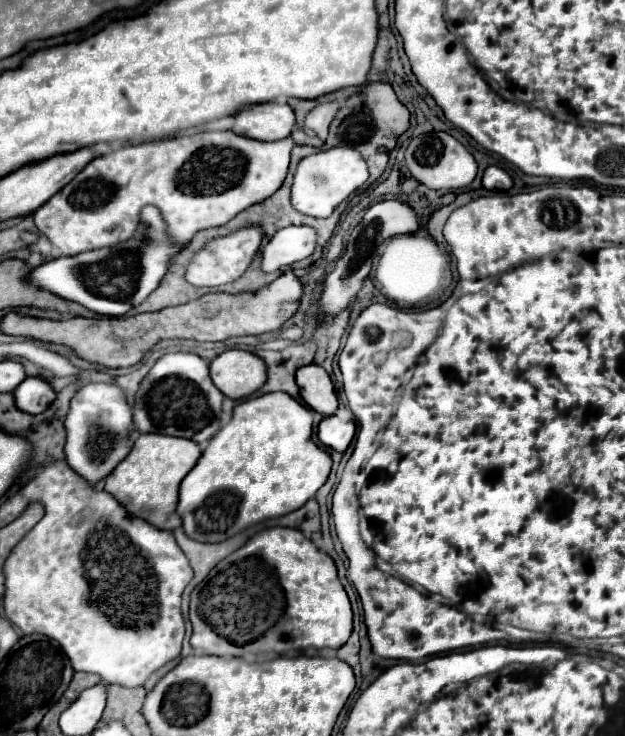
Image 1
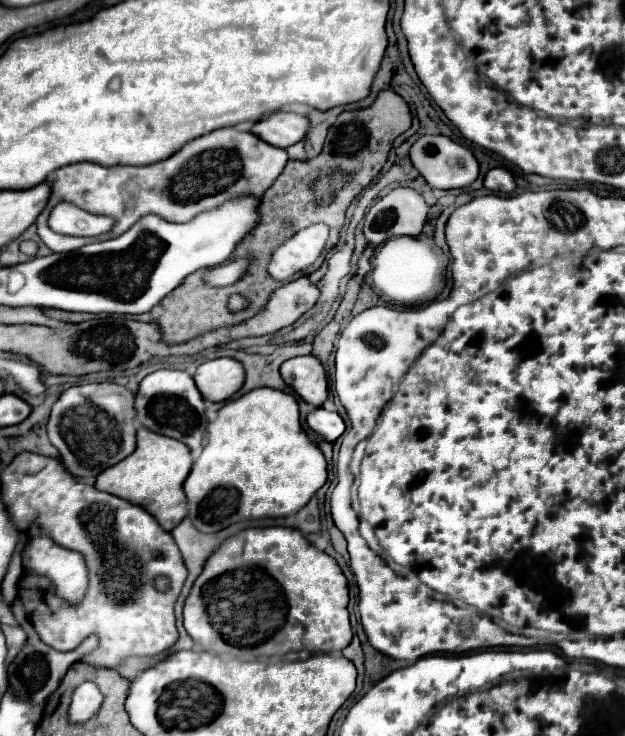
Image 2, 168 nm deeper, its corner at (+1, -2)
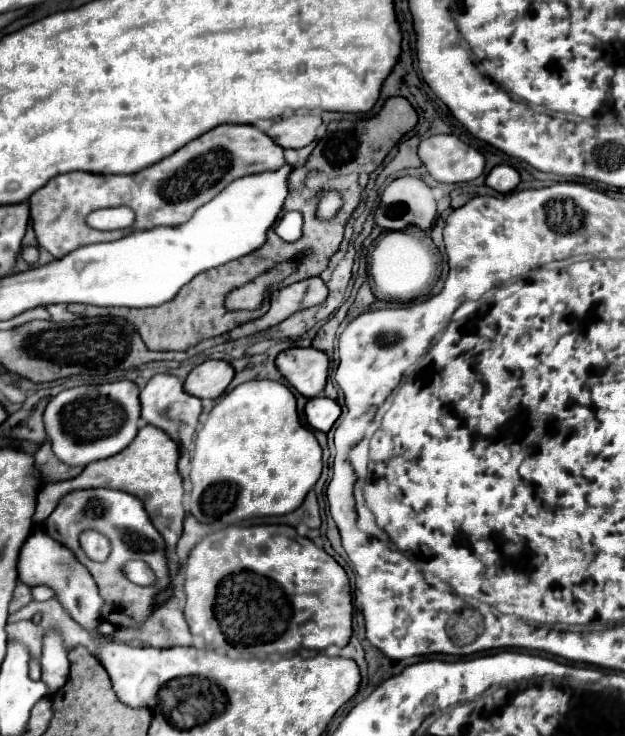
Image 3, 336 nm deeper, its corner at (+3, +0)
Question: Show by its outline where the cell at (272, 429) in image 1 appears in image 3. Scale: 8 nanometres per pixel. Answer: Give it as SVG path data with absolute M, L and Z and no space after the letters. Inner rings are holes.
M251 380L221 396L197 434L191 458L193 492L189 512L203 524L225 526L255 516L281 516L297 510L321 476L321 446L311 430L301 426L295 396L275 380Z

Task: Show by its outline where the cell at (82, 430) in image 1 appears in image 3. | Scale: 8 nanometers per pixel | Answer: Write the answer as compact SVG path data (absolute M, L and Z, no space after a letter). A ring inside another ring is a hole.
M119 380L101 386L77 386L59 392L45 410L45 428L55 456L69 466L87 466L95 460L119 454L139 430L139 388Z

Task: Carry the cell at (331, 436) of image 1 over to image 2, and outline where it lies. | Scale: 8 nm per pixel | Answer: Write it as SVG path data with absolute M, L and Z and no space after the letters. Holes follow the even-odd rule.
M317 408L307 416L307 424L311 430L321 434L327 442L335 442L345 432L345 422L337 412L329 412L325 408Z

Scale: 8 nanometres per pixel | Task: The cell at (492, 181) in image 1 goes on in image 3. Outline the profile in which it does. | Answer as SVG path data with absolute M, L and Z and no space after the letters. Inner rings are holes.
M495 166L489 176L487 176L487 186L491 186L493 190L501 192L501 194L507 194L511 190L515 190L515 186L519 184L519 172L511 166Z

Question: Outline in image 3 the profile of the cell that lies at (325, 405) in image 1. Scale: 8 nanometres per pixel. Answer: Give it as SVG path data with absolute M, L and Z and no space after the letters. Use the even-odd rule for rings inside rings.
M311 346L287 348L275 358L275 364L287 382L305 398L313 398L323 392L329 370L329 358L323 350L315 350Z

